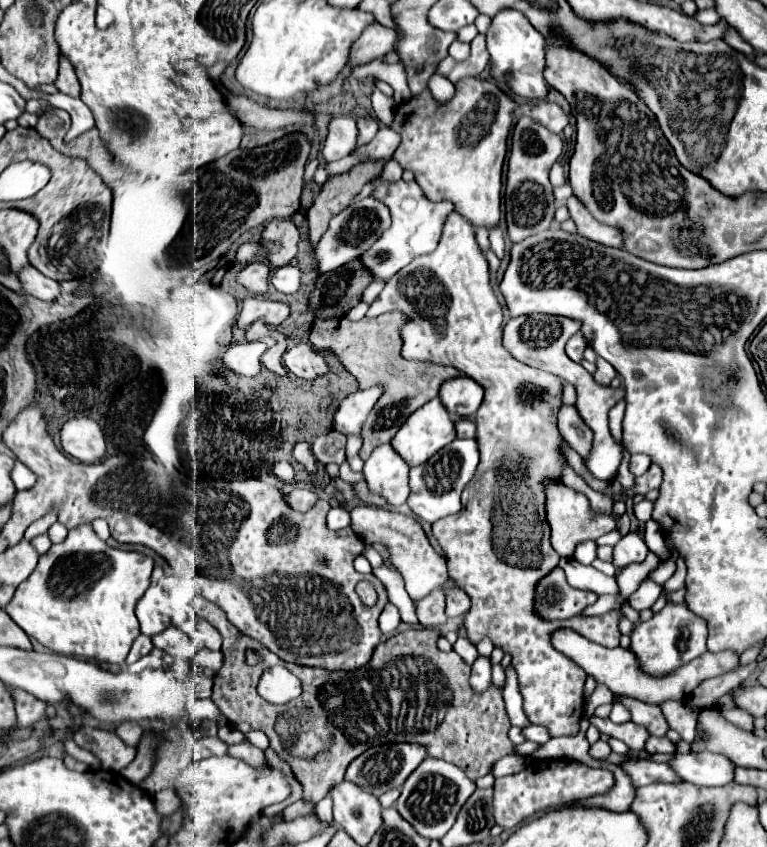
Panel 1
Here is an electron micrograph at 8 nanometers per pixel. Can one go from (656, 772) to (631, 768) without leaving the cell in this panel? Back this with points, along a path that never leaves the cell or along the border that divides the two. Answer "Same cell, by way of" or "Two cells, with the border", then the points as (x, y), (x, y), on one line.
Same cell, by way of (644, 769)

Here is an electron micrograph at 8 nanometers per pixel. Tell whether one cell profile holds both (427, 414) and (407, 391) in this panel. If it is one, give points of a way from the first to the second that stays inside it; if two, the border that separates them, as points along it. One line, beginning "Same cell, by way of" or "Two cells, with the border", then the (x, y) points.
Two cells, with the border (389, 443), (402, 426), (402, 423), (416, 409), (426, 405), (428, 401), (438, 398)

